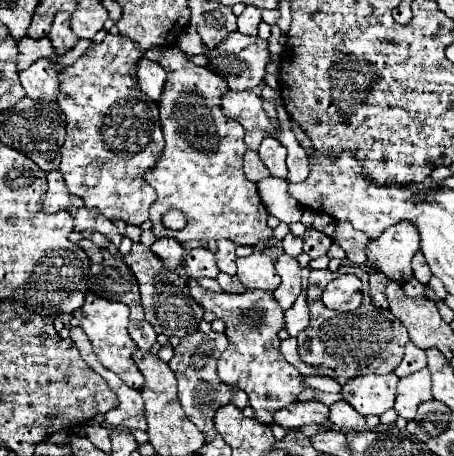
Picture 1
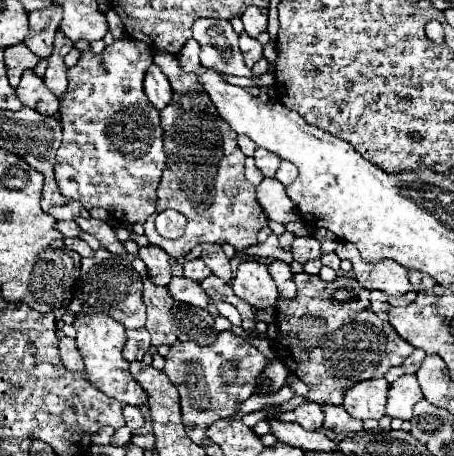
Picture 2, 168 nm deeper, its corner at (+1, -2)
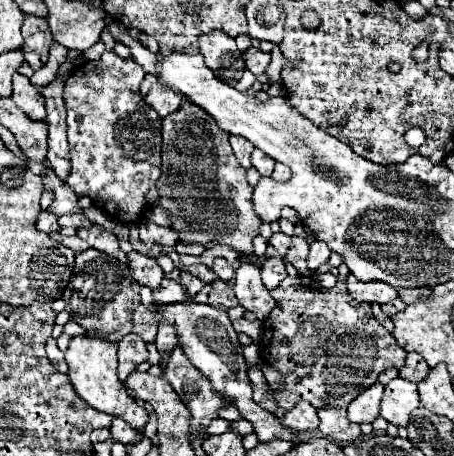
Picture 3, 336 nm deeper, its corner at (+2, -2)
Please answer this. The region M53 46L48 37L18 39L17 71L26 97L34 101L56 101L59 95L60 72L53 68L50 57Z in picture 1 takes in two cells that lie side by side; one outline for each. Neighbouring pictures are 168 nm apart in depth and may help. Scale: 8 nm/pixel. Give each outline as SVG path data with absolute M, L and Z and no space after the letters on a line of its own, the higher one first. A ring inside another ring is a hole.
M26 36L18 39L17 71L25 71L25 69L33 65L35 61L53 56L53 46L48 37L35 40Z
M41 58L33 65L18 72L26 97L34 101L56 101L59 95L60 72L53 68L50 58Z

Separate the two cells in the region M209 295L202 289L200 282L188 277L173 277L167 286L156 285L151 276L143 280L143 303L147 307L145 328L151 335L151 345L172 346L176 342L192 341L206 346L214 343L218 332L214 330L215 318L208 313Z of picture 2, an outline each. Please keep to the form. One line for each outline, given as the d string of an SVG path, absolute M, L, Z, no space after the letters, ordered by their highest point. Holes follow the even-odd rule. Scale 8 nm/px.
M151 276L144 277L143 280L143 303L147 307L145 328L151 335L151 345L155 347L172 346L176 342L185 341L206 346L214 343L214 340L218 338L218 332L214 330L215 318L208 313L207 309L176 301L167 286L156 285Z
M173 277L171 283L168 283L167 289L171 291L172 297L176 298L176 301L202 309L207 309L209 306L209 295L202 289L200 282L188 279L188 277Z

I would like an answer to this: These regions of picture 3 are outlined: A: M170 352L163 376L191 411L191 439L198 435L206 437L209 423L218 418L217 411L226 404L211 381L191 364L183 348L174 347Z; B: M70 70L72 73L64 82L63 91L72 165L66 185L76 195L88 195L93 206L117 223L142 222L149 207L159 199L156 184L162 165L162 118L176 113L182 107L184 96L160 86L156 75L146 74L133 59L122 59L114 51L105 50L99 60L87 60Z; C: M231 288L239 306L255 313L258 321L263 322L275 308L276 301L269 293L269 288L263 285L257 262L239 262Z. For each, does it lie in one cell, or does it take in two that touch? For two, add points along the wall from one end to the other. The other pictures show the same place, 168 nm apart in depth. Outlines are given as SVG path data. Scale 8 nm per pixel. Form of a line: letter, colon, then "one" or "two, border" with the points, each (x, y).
A: one
B: two, border (146, 74), (139, 83), (140, 96), (161, 118)
C: one

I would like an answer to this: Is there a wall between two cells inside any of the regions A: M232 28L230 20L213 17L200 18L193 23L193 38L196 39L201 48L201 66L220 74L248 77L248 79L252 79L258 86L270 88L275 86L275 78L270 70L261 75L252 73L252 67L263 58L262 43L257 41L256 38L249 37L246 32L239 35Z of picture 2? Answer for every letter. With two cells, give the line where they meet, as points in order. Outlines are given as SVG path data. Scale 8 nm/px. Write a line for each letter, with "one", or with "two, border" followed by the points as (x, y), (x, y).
A: two, border (239, 35), (238, 45), (243, 62), (251, 69)

